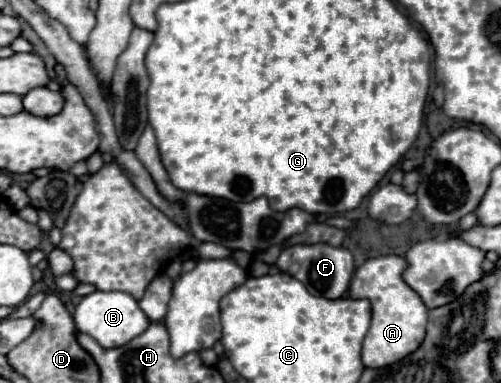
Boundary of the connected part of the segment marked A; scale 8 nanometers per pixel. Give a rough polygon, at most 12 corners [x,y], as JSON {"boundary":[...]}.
{"boundary":[[399,255],[365,261],[349,297],[369,299],[363,365],[417,351],[427,307]]}

